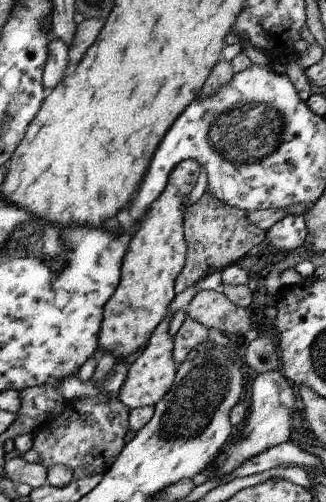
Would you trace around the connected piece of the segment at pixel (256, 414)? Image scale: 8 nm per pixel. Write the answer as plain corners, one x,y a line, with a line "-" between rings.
274,370
271,372
258,374
254,381
252,381
251,405
248,409
247,419
240,430
239,440
232,442
232,439
225,445
222,452
220,452
209,470
215,470
215,476
209,478
222,478
230,473
234,473
244,462
247,462
266,451
267,449
283,444
290,439
292,435
292,415
299,408
299,399
296,393
296,387
284,377
281,370

